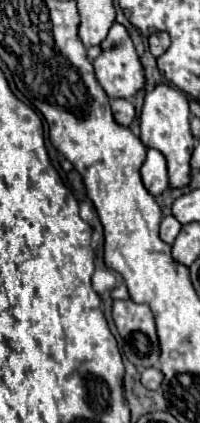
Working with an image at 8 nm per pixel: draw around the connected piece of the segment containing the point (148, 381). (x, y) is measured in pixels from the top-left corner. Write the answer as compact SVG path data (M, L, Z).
M151 366L149 370L141 370L141 384L149 390L157 390L161 386L161 380L163 380L163 374L157 366Z

